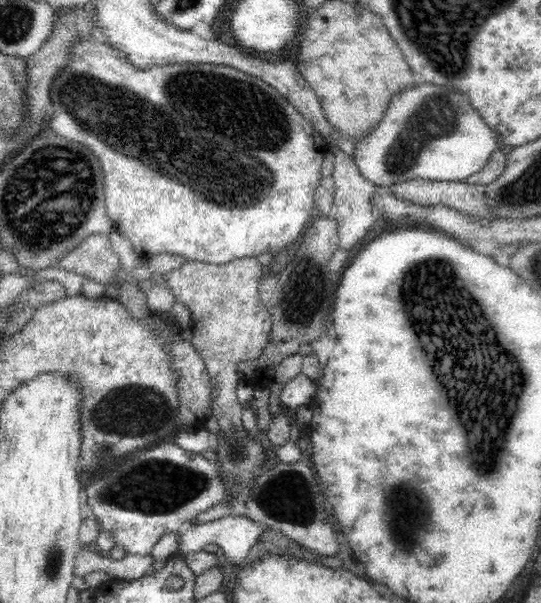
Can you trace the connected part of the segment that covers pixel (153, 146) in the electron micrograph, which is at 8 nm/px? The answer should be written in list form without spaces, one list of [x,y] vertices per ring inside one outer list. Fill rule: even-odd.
[[[98,35],[79,37],[68,48],[66,64],[54,74],[48,94],[54,109],[48,116],[45,130],[59,137],[88,146],[98,158],[103,168],[105,180],[105,205],[107,215],[115,230],[132,243],[138,258],[152,259],[158,254],[183,257],[186,262],[205,262],[213,266],[222,266],[240,258],[258,257],[266,251],[273,254],[294,244],[300,232],[311,222],[310,213],[315,206],[315,194],[320,186],[320,175],[326,154],[326,145],[312,124],[266,81],[252,78],[228,66],[210,66],[210,64],[168,65],[152,67],[142,71],[134,69],[130,61],[126,61],[114,49],[107,47]]]

